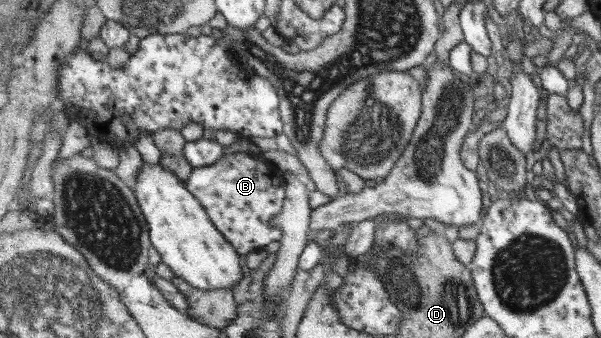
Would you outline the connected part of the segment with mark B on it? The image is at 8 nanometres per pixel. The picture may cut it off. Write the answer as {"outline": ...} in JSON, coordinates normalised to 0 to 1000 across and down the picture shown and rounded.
{"outline":[[[393,450],[373,459],[358,485],[323,497],[311,533],[314,562],[398,751],[436,740],[451,716],[473,704],[471,678],[458,660],[458,645],[473,627],[471,506],[464,494],[441,491],[451,482]]]}

